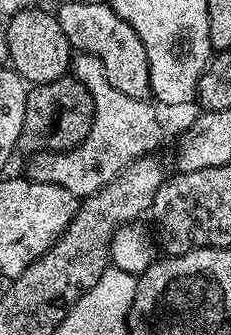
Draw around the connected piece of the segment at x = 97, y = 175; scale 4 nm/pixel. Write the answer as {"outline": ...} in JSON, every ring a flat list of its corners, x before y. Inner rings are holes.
{"outline":[[75,52,70,62,69,72,77,81,82,81,84,87,88,87,94,104,94,122,84,143,80,143,75,149,69,149,67,153,33,154,29,158,28,177,31,181,59,185,68,190,72,196,85,199,103,189,108,183,112,183,124,171,124,167,128,167,136,159,151,156,155,152,154,148,162,141,162,125,158,122,157,111,159,110,149,100,137,101,135,97,124,95,124,91,116,91,116,87,108,83,108,75,104,71,102,61,96,59,96,55]]}

